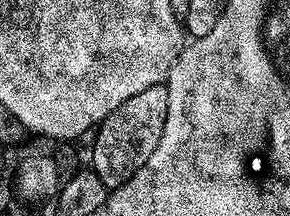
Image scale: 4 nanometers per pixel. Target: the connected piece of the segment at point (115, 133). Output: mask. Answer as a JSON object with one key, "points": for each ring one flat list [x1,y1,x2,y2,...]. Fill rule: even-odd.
{"points":[[155,82,143,93,135,93,135,97,127,97,119,109,102,119,96,128,97,144,93,147,92,170,103,181,107,188,123,185,143,165,147,165,147,157,155,153,155,145,159,145,159,137,163,137,163,125,167,121,167,89,160,82]]}

